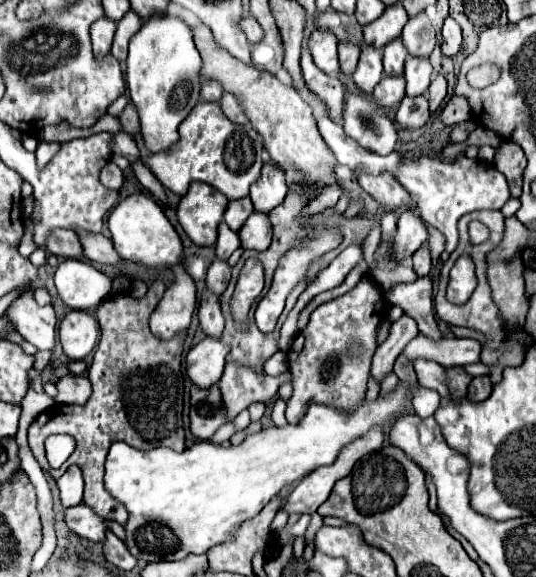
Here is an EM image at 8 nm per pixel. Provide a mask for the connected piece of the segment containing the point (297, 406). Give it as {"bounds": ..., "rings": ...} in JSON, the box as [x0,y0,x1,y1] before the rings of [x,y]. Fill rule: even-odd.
{"bounds":[286,275,388,423],"rings":[[[364,275],[352,291],[312,311],[308,325],[300,333],[304,339],[302,351],[288,353],[294,385],[294,393],[288,399],[286,407],[288,423],[298,423],[304,417],[310,401],[332,405],[344,411],[354,409],[362,401],[362,395],[366,393],[366,381],[370,375],[372,355],[378,345],[376,329],[382,323],[382,319],[386,319],[388,307],[382,301],[382,291],[372,283],[368,275]],[[354,343],[360,347],[358,355],[350,355],[350,345]]]}

